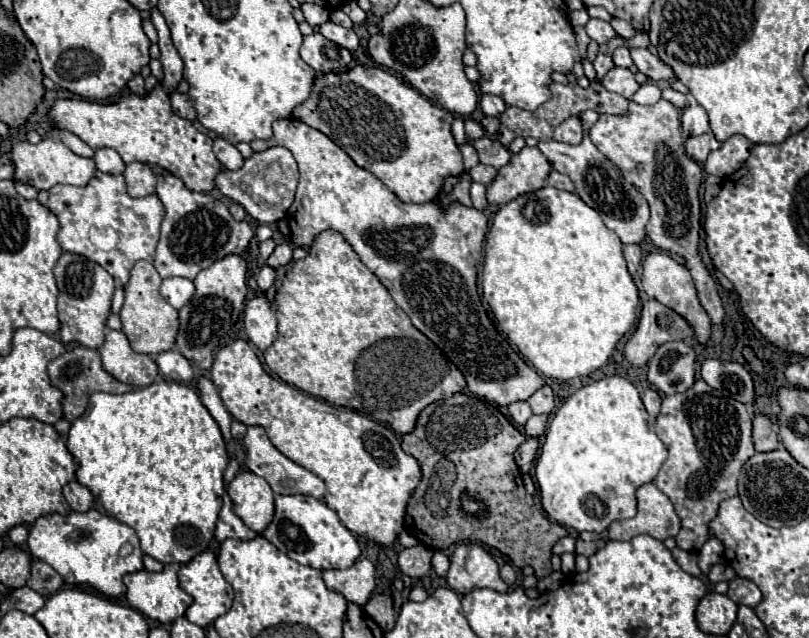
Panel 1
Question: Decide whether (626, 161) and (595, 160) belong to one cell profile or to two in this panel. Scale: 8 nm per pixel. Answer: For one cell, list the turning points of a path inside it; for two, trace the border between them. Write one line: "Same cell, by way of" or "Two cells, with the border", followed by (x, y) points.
Two cells, with the border (592, 141), (597, 146), (597, 149), (600, 149), (601, 153), (605, 154), (605, 157), (608, 157), (617, 165), (624, 178), (628, 181)

